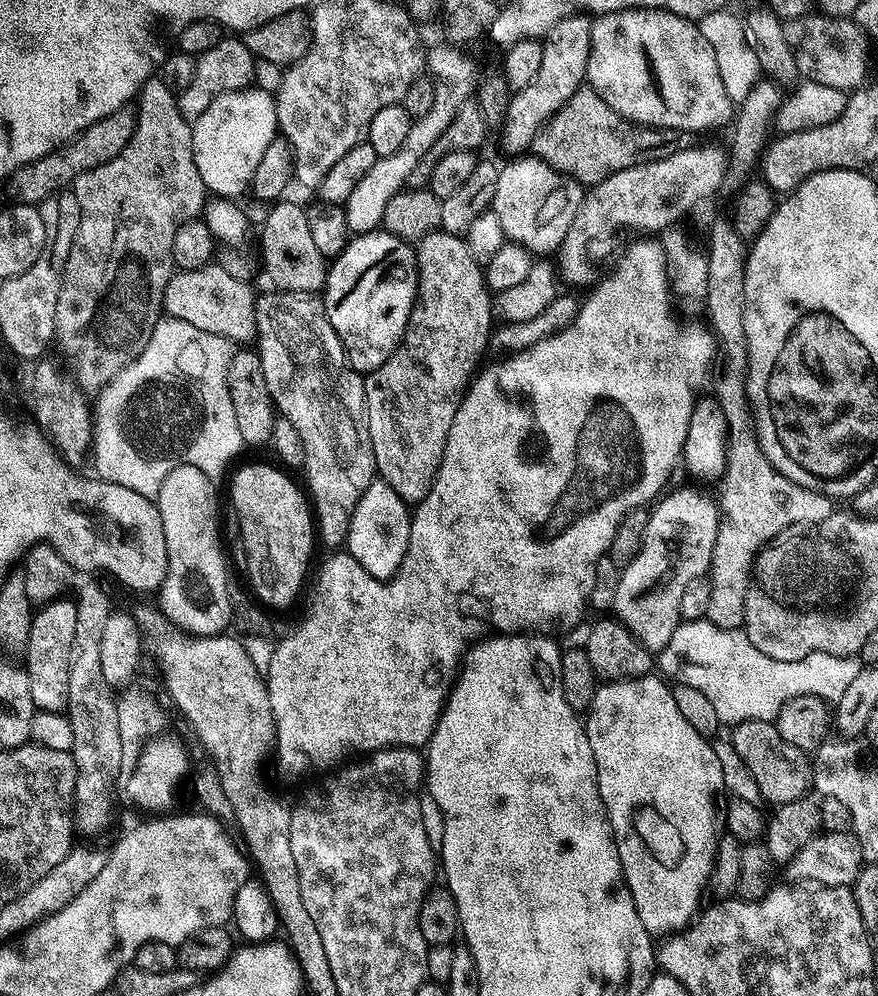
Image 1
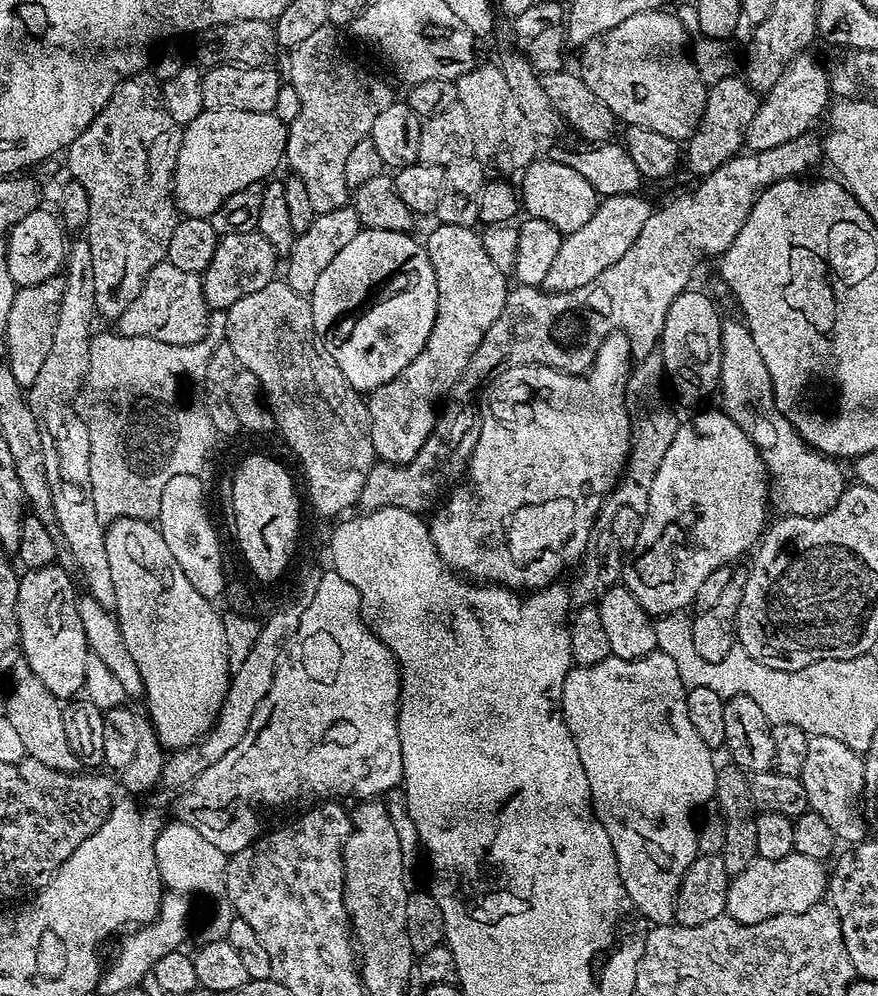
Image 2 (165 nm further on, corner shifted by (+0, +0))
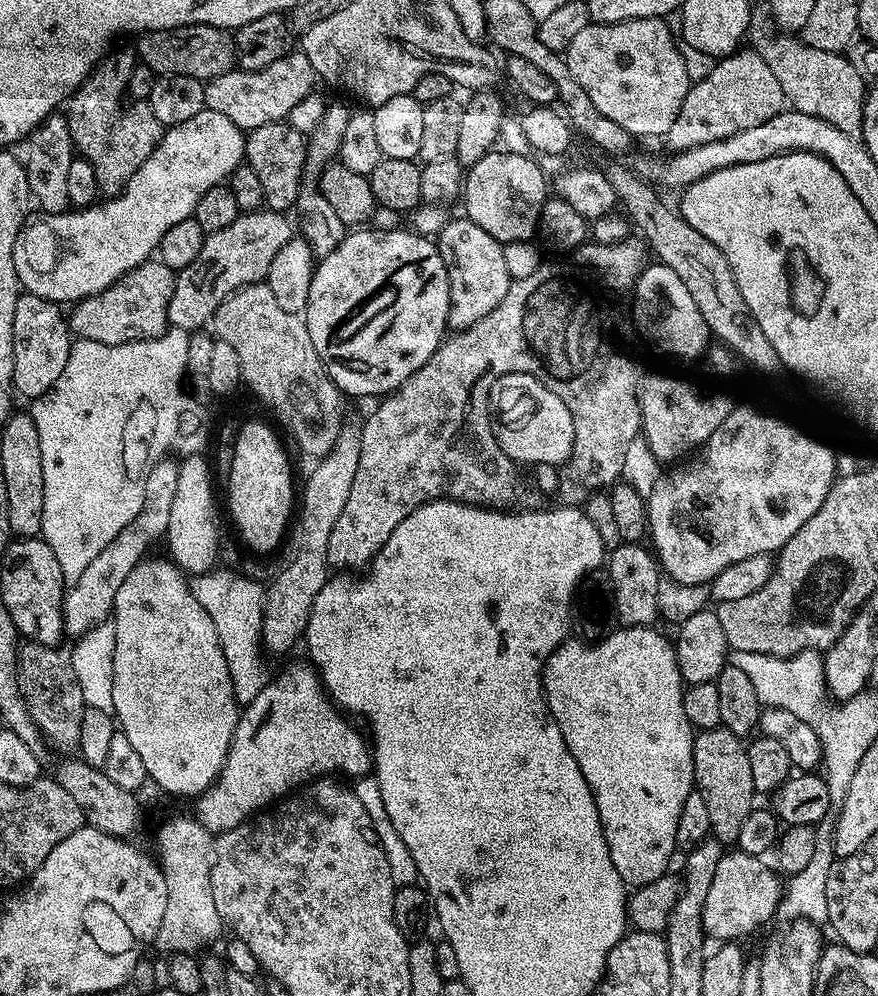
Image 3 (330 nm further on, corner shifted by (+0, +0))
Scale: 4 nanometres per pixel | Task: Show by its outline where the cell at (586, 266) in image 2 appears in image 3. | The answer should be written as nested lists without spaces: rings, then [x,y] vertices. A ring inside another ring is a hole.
[[[755,50],[748,52],[736,52],[729,60],[713,63],[710,74],[706,78],[695,81],[689,87],[686,98],[682,102],[682,110],[678,110],[678,118],[674,118],[674,126],[662,137],[663,143],[668,143],[667,151],[685,152],[694,146],[706,146],[708,142],[718,142],[731,135],[738,134],[744,130],[750,130],[750,126],[758,126],[758,122],[766,122],[766,118],[774,118],[785,107],[784,91],[778,86],[778,78],[770,71]]]

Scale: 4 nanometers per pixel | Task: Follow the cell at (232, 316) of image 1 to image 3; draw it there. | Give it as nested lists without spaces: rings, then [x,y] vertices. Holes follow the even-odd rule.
[[[149,258],[126,275],[119,276],[110,287],[96,296],[85,296],[71,305],[72,316],[67,317],[73,337],[93,340],[110,346],[129,344],[139,340],[153,340],[167,332],[170,294],[174,294],[176,272]]]

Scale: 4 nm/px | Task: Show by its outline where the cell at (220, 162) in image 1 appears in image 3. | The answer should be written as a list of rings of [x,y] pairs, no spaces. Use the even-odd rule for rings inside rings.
[[[203,108],[194,114],[194,118],[165,131],[150,158],[138,166],[122,191],[104,202],[108,204],[97,202],[79,210],[53,212],[40,218],[44,220],[29,219],[14,242],[14,270],[20,279],[21,289],[41,300],[54,300],[61,306],[106,290],[119,276],[126,275],[149,259],[159,249],[162,234],[195,213],[198,198],[202,198],[206,190],[215,184],[224,184],[233,170],[241,167],[245,139],[245,133],[234,126],[230,118]]]

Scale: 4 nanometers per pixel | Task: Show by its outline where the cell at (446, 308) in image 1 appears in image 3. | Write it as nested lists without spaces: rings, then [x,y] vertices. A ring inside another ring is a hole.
[[[467,218],[449,219],[444,229],[438,233],[440,257],[446,266],[448,285],[450,286],[450,306],[448,307],[448,328],[463,330],[474,326],[502,298],[512,285],[512,275],[506,270],[504,244],[491,237],[486,230]]]

